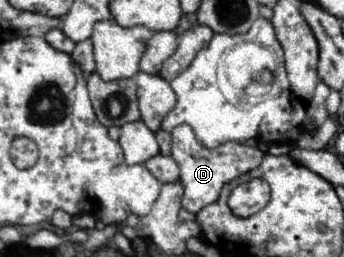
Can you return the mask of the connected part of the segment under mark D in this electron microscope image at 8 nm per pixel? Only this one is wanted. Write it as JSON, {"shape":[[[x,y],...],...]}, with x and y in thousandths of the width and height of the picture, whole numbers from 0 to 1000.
{"shape":[[[515,486],[497,510],[497,541],[503,541],[503,564],[497,564],[503,619],[515,626],[515,642],[526,658],[526,720],[538,735],[532,805],[555,829],[578,829],[590,805],[625,790],[637,774],[642,735],[666,704],[753,650],[759,619],[765,619],[765,588],[753,572],[724,572],[706,556],[648,556],[631,580],[602,580],[573,549],[573,533],[549,486]]]}

